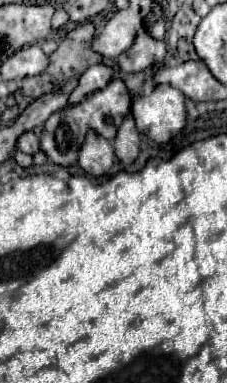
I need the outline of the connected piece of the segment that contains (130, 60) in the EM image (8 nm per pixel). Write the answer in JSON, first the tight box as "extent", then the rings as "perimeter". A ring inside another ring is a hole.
{"extent":[117,34,165,72],"perimeter":[[[139,34],[137,38],[139,44],[133,44],[127,52],[123,52],[117,58],[117,66],[123,72],[139,72],[145,70],[149,66],[153,66],[155,62],[161,64],[165,58],[165,44],[151,40],[147,34]]]}

